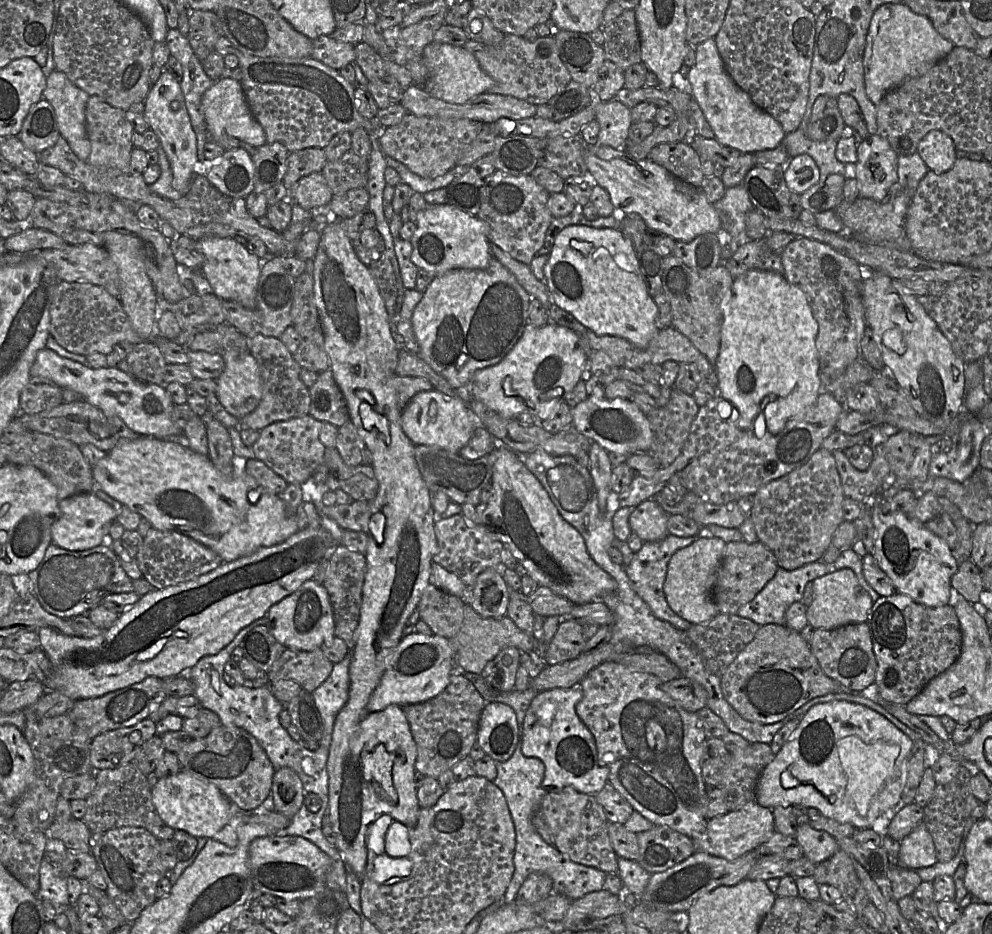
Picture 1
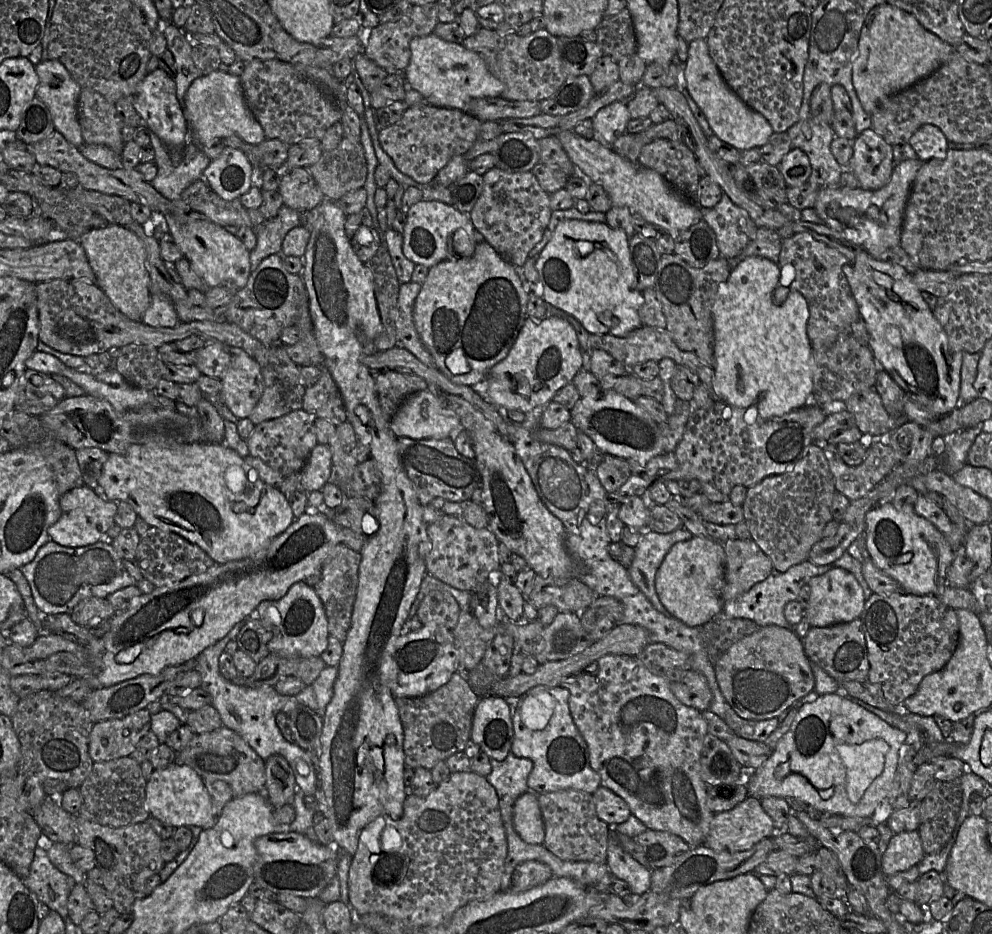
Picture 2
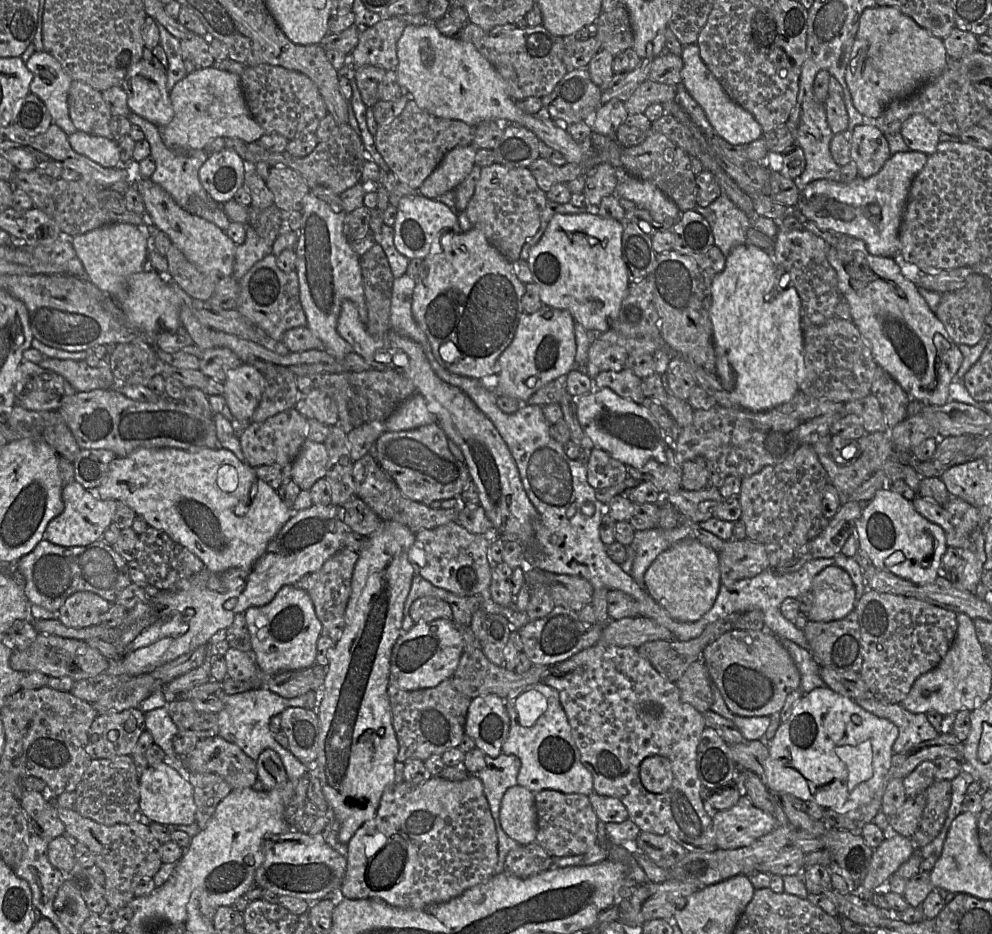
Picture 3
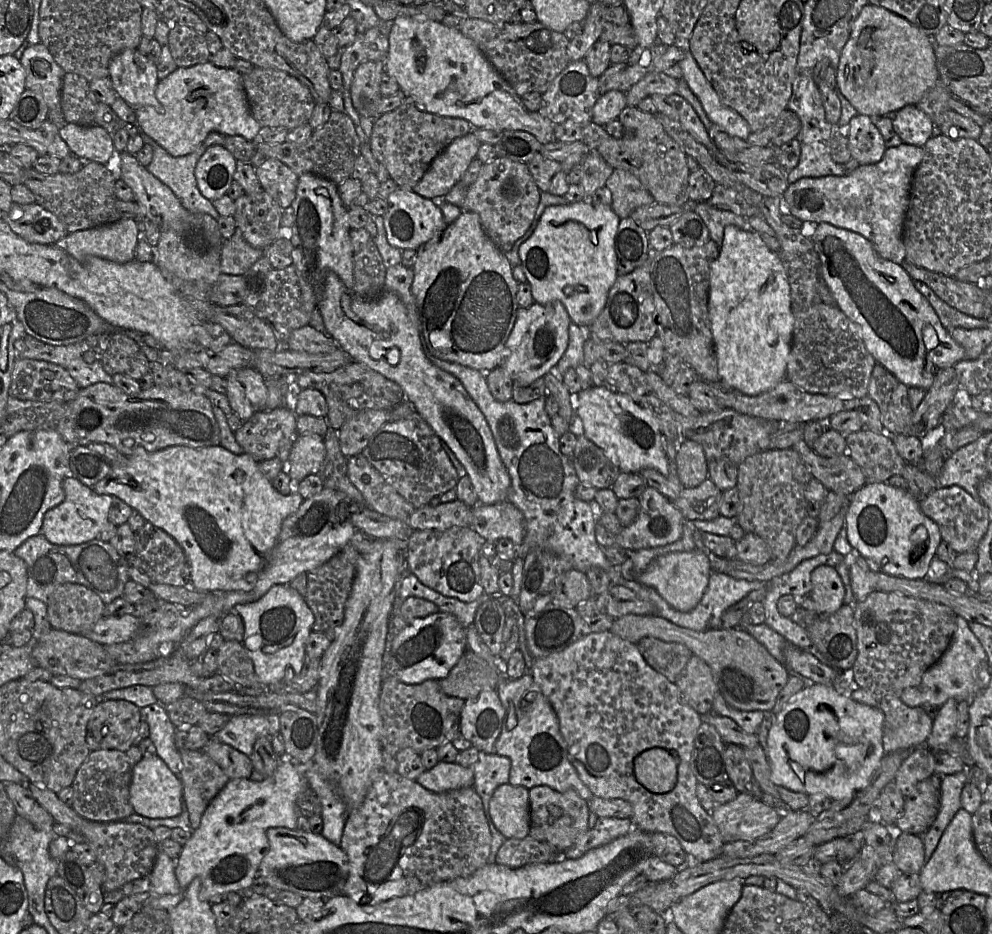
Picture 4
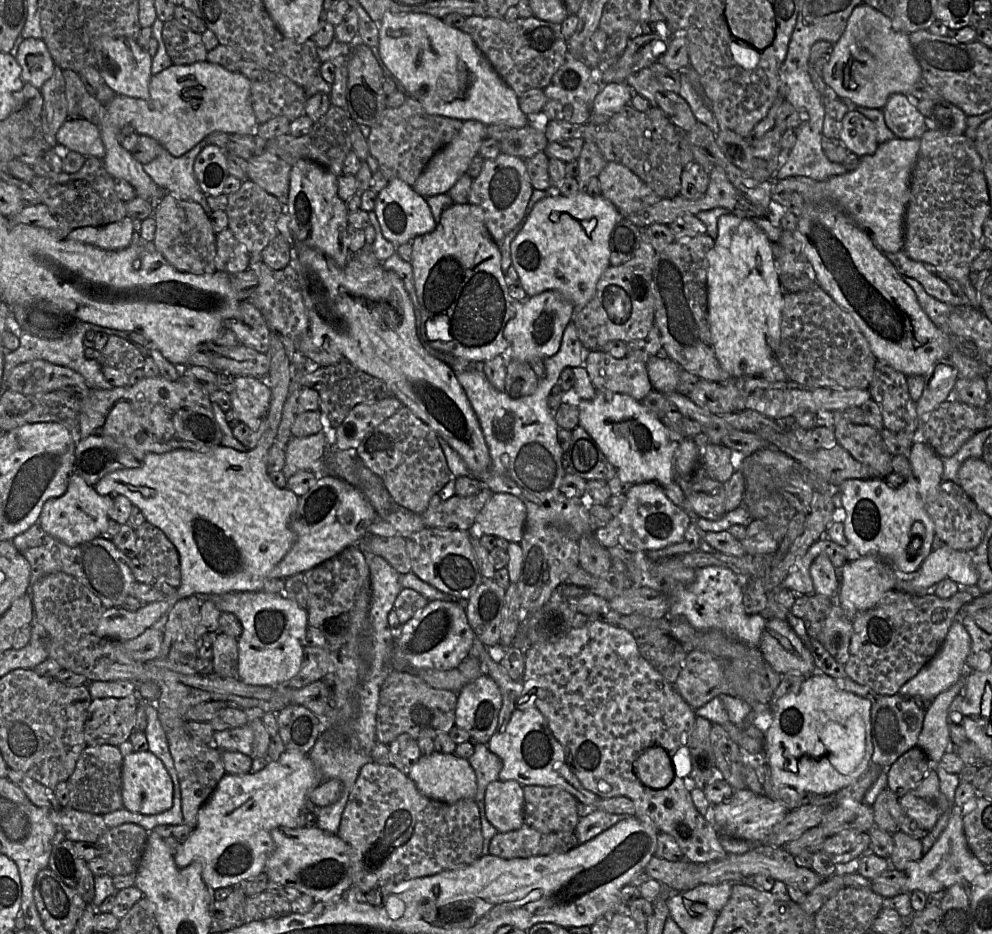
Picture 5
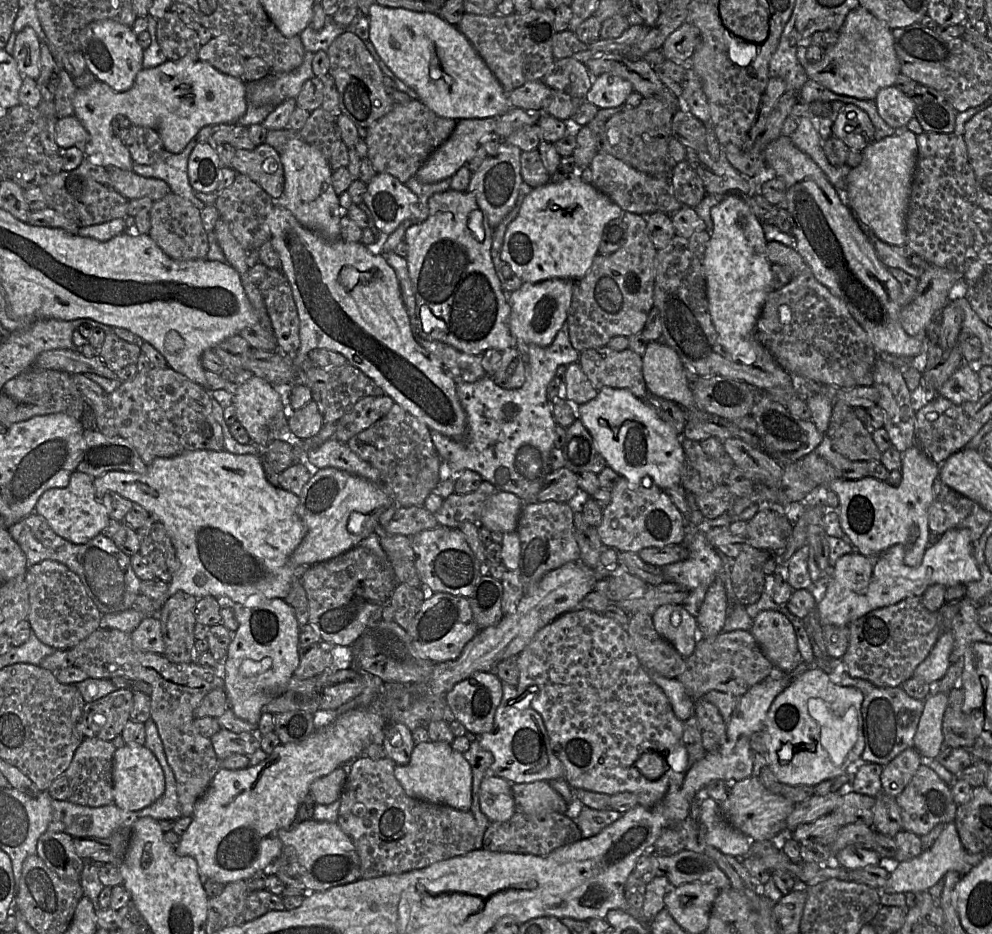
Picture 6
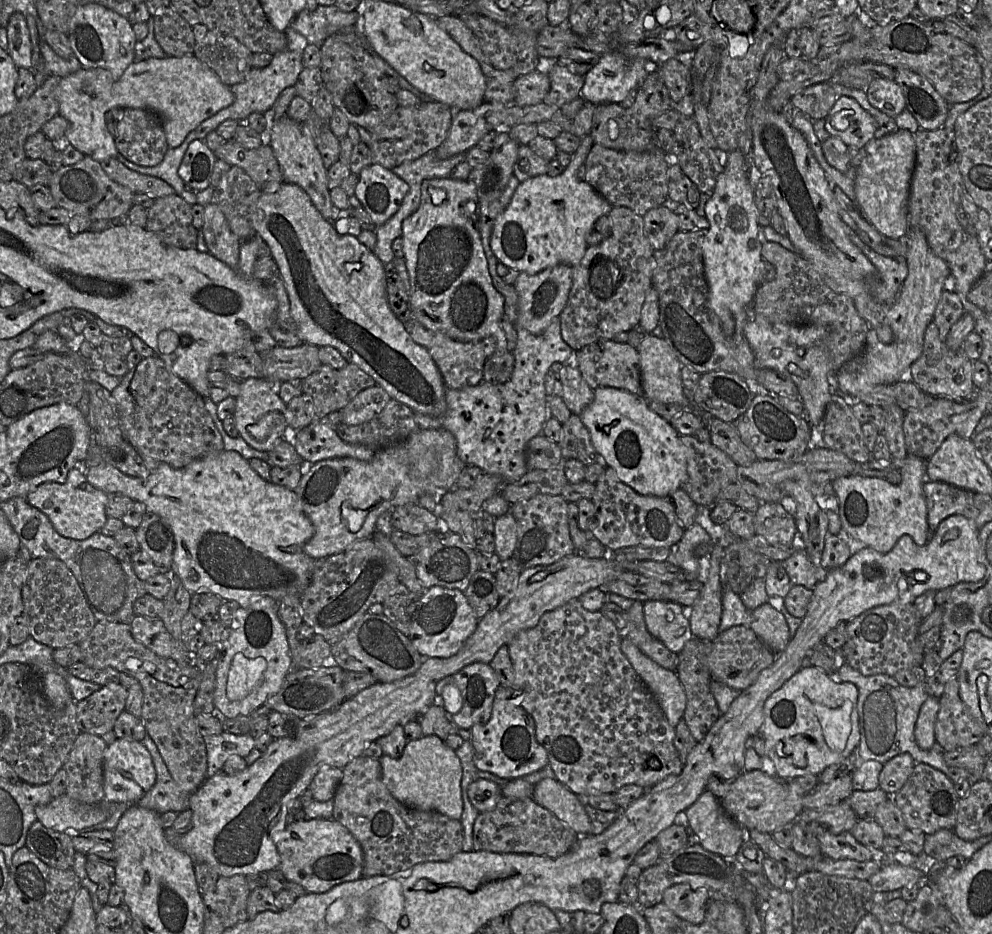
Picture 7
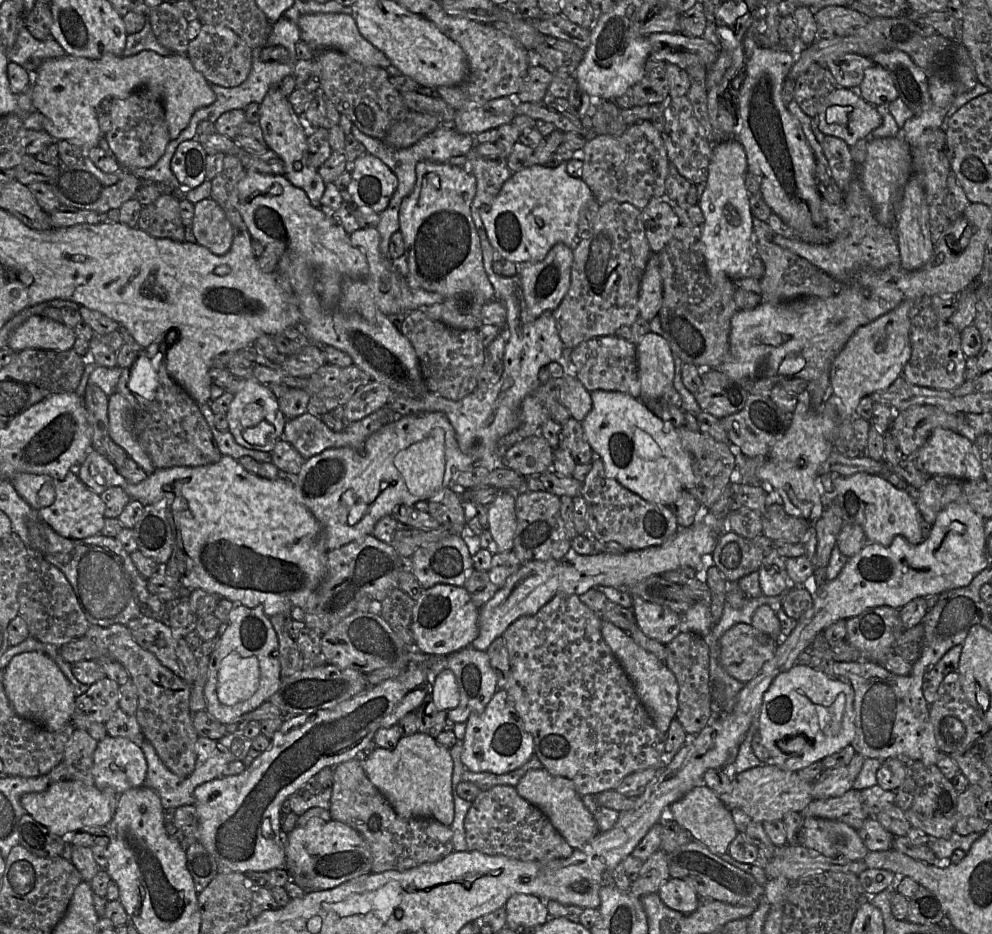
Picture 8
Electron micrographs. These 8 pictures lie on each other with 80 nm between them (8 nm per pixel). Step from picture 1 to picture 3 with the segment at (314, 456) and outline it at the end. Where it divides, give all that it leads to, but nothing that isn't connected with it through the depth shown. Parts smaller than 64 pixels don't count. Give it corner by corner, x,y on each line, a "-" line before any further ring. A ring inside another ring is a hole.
295,408
280,412
262,422
250,422
239,438
244,461
255,468
261,465
291,465
307,440
307,419

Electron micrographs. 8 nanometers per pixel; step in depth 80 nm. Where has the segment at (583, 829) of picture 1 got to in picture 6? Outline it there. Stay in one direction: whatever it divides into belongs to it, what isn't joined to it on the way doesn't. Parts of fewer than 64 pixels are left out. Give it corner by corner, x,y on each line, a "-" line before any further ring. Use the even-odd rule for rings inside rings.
546,781
512,784
517,812
530,815
558,813
567,815
568,803

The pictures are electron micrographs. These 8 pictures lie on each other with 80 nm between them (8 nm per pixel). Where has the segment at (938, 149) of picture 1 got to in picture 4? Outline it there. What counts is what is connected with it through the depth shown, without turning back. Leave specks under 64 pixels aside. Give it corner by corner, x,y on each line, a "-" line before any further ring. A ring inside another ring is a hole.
911,104
896,111
892,116
893,127
903,143
924,147
936,134
931,117
918,105

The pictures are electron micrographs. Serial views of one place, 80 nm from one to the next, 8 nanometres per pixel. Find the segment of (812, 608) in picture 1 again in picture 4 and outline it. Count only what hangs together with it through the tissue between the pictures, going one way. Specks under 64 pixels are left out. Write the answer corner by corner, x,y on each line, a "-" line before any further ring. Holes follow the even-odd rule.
816,567
811,574
811,581
811,597
819,614
834,613
845,604
846,590
835,567

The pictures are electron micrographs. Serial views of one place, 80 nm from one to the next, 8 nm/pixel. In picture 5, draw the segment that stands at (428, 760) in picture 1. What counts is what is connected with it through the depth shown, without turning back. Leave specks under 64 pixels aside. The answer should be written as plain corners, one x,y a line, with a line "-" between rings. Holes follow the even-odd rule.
392,671
383,683
377,711
376,742
390,744
400,734
407,733
415,740
421,737
434,739
439,733
448,733
455,726
457,693
436,689
426,684
414,672

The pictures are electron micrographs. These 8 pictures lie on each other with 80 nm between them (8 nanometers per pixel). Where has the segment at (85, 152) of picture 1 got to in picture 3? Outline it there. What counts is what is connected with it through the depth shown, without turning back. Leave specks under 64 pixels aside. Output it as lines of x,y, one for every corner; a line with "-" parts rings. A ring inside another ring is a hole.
45,50
31,55
26,66
33,74
30,92
44,102
53,123
67,135
75,133
77,128
70,118
68,108
68,94
73,79
66,74
57,59

